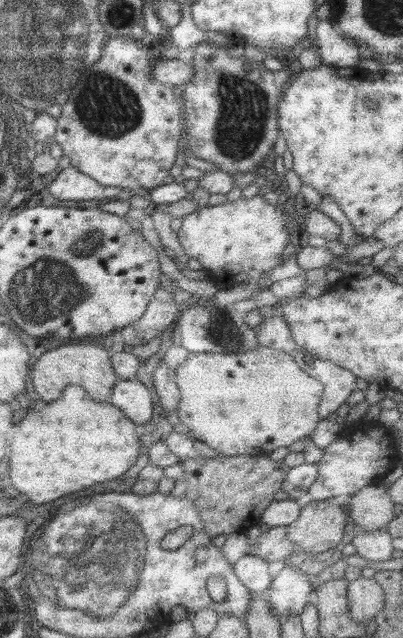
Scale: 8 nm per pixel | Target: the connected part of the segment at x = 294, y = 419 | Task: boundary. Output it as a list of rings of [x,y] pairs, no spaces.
[[[258,345],[255,349],[241,353],[188,353],[185,360],[174,369],[174,382],[180,391],[180,400],[176,407],[178,420],[189,429],[191,436],[208,445],[217,456],[261,456],[277,448],[287,448],[293,441],[309,436],[321,419],[318,414],[318,404],[322,395],[321,382],[301,371],[292,357],[281,350]]]

